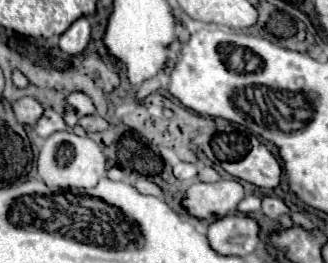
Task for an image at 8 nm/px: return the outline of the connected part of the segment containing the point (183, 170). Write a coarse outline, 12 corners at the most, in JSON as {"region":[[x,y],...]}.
{"region":[[178,162],[174,176],[178,180],[194,180],[198,170],[194,164]]}

